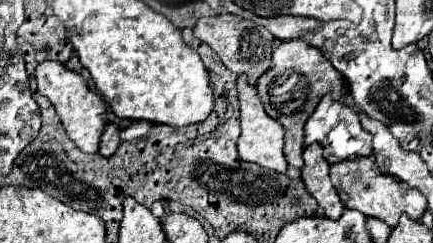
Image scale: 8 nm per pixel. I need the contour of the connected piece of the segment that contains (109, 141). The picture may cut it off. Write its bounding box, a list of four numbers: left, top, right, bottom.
[98,123,120,157]

